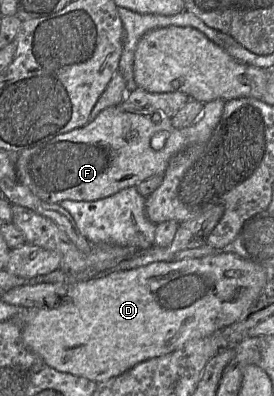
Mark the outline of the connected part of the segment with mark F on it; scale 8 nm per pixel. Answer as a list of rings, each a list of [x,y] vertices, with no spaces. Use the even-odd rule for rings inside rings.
[[[222,99],[207,102],[194,124],[179,129],[172,125],[169,117],[158,112],[135,114],[124,112],[119,105],[108,107],[83,127],[19,152],[17,177],[34,195],[47,203],[106,198],[125,188],[136,187],[152,176],[163,176],[176,154],[192,145],[207,142],[222,117],[224,106],[225,100]],[[156,133],[164,135],[164,145],[158,150],[151,146],[151,139]]]

